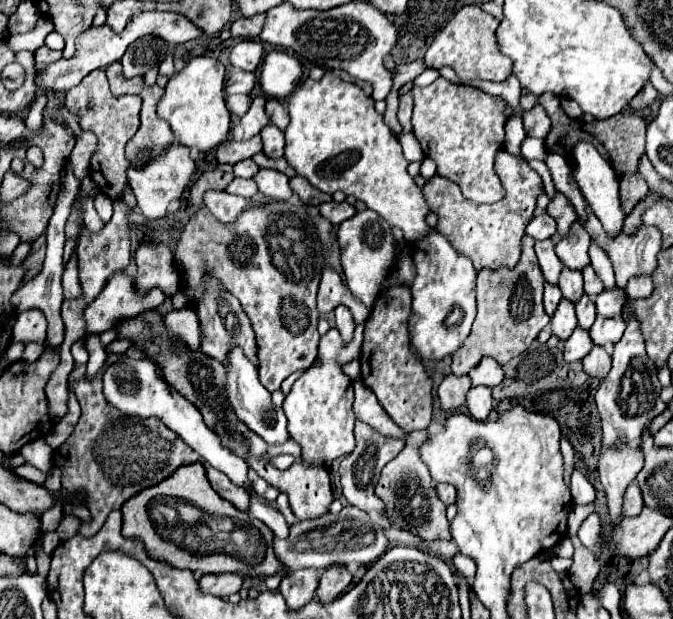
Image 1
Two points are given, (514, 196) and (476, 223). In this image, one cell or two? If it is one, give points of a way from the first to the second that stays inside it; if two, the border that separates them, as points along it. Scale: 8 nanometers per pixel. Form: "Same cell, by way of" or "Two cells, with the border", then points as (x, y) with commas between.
Same cell, by way of (489, 218)

